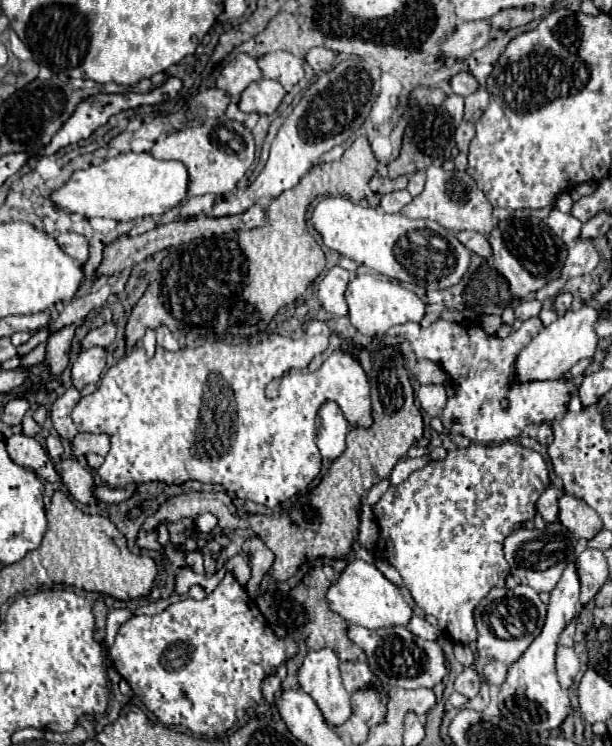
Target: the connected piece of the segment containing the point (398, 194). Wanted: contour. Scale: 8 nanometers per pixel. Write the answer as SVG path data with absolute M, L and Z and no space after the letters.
M393 191L393 193L387 193L381 197L381 209L385 213L399 213L405 205L409 205L413 197L407 193L407 191Z

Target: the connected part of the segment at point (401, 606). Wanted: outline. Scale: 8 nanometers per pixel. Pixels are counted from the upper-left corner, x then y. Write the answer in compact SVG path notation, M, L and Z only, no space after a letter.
M361 559L351 561L339 579L329 587L327 601L331 611L339 613L345 621L361 625L365 629L387 629L393 625L407 625L413 617L413 609L405 601L401 589L393 585L375 565L369 565Z

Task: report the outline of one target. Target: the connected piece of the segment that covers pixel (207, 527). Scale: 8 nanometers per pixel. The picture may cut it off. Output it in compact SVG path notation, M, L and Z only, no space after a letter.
M203 513L203 515L197 517L197 531L207 535L217 527L217 523L219 523L219 519L213 513Z

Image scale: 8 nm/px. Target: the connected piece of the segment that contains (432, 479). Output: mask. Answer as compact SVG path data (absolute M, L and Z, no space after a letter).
M517 441L487 447L471 443L469 447L449 451L443 461L429 461L423 469L413 471L401 485L389 487L373 507L379 525L377 553L399 571L415 603L439 621L439 629L455 643L473 643L477 639L473 609L479 605L481 597L497 587L497 573L499 587L505 585L505 579L511 573L503 557L503 541L509 533L521 529L525 521L533 521L539 489L545 491L549 483L549 471L543 457Z

